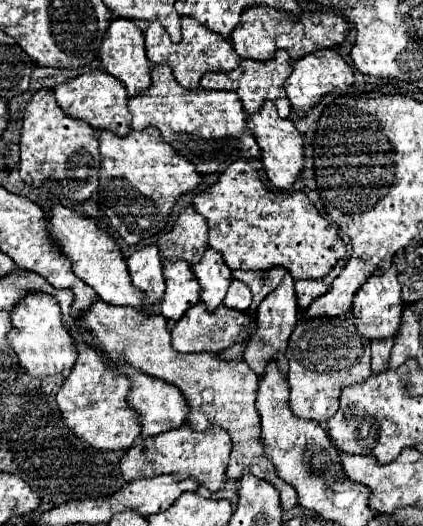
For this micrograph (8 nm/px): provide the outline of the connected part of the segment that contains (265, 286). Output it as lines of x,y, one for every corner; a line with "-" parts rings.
273,267
269,271
233,271
233,277
247,283
251,287
251,293
253,293
253,303
249,307
249,317
253,319
255,317
255,309
257,305
265,299
265,295
269,295
277,283
281,283
283,275
285,275
285,267

